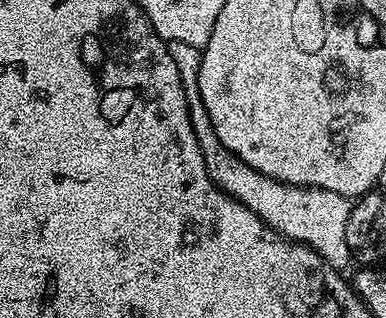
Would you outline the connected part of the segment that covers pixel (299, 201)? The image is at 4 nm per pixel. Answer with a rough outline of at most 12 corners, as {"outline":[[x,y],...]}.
{"outline":[[170,42],[211,179],[332,269],[352,263],[352,201],[274,180],[217,138],[199,97],[200,49]]}

